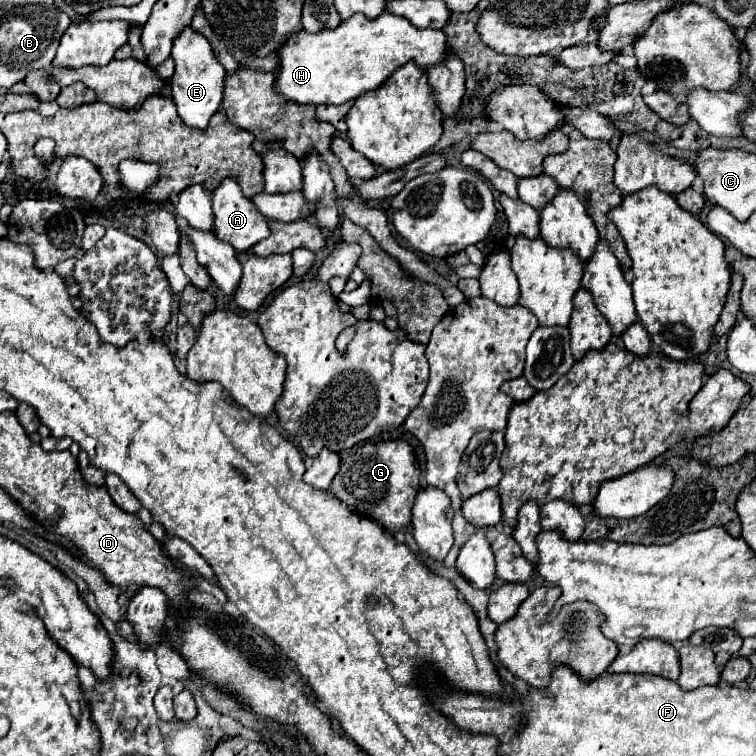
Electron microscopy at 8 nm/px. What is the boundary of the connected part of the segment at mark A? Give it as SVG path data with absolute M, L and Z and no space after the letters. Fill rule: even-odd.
M224 180L212 194L212 208L214 208L214 232L216 238L228 242L236 248L236 252L248 252L254 244L270 236L268 220L258 212L254 202L242 194L236 180Z

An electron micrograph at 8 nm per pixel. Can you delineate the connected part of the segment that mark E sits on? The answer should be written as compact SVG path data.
M184 28L184 32L174 40L172 58L176 62L176 72L172 76L170 86L172 86L172 100L178 106L178 114L184 120L184 124L204 130L210 118L220 110L222 84L226 78L226 70L216 60L210 42L202 34L196 34L190 28Z

